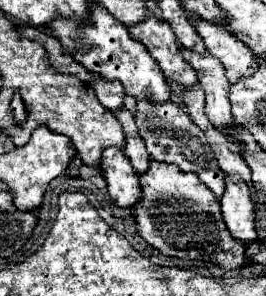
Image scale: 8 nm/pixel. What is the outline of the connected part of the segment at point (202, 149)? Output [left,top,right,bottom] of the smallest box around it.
[136,101,226,199]

